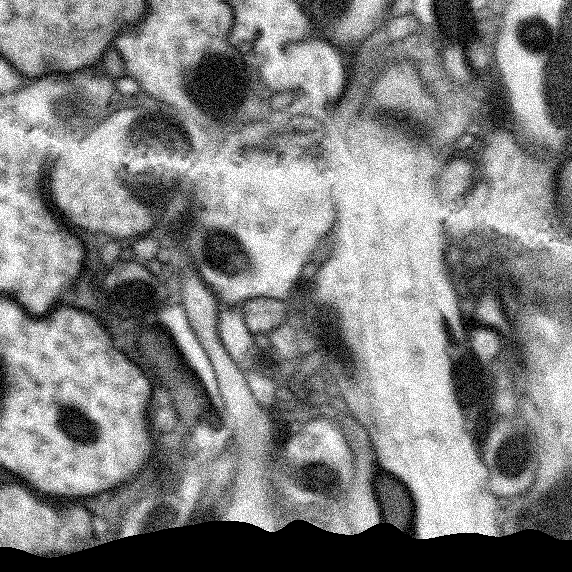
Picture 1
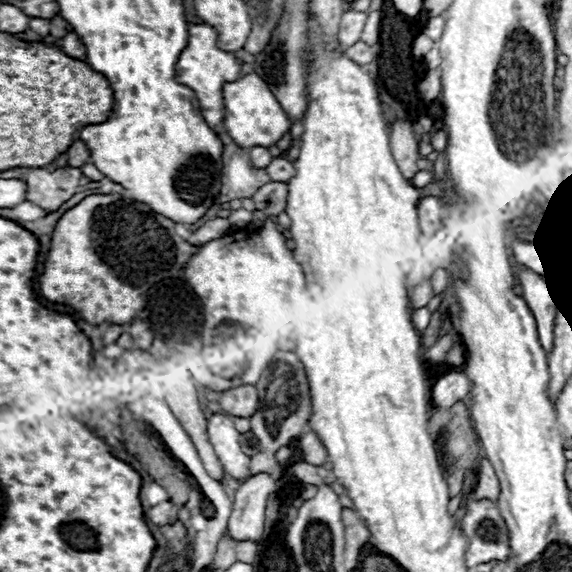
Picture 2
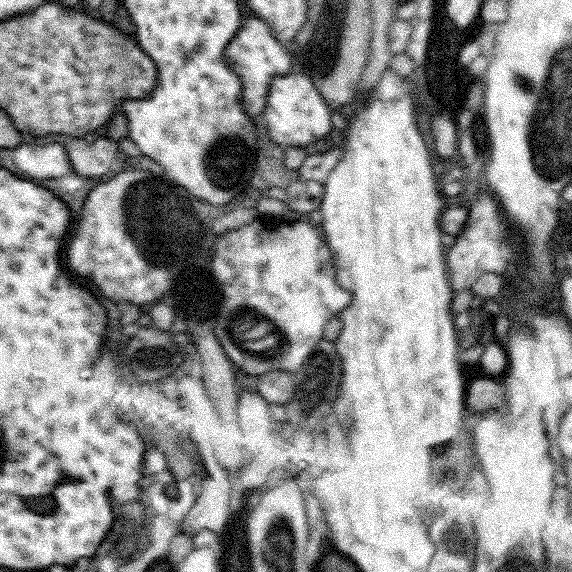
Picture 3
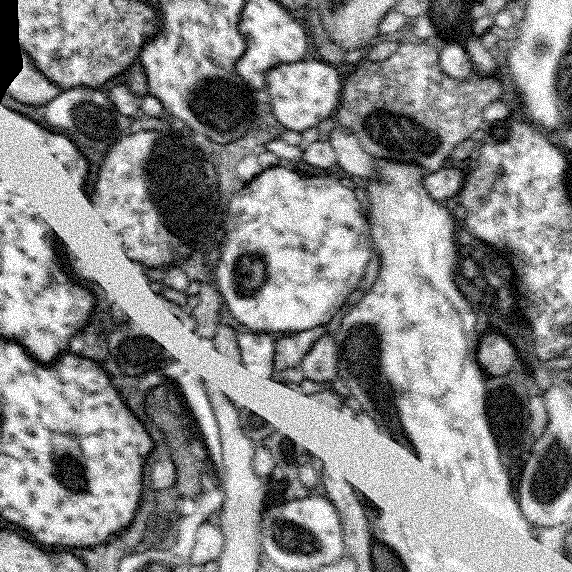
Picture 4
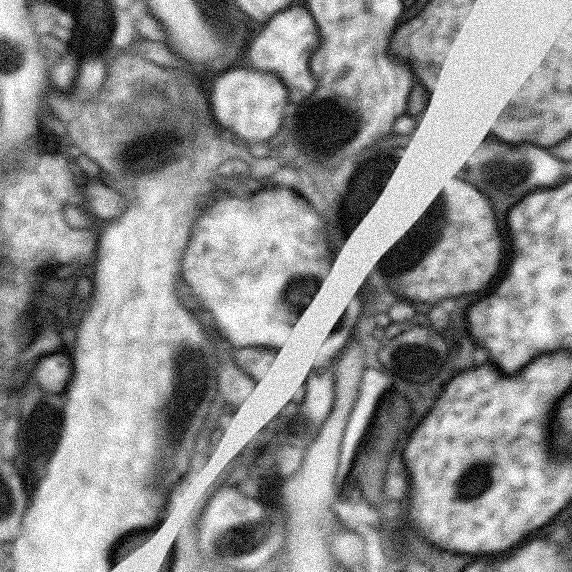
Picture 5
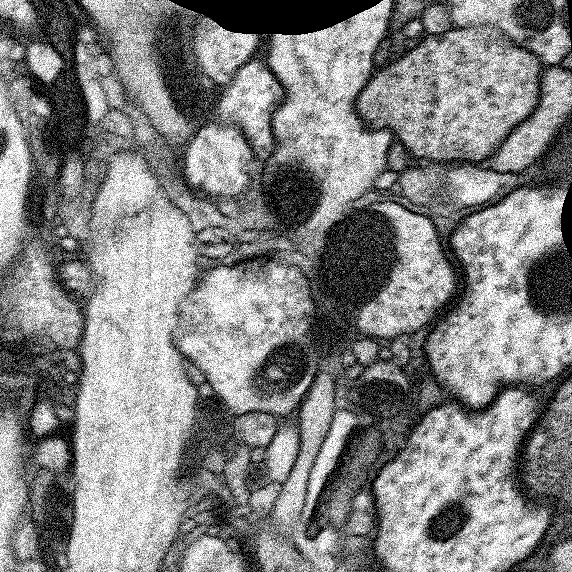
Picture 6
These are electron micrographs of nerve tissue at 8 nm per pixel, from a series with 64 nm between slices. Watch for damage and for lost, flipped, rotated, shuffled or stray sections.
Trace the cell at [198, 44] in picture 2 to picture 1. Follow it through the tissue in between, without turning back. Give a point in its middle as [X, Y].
[266, 10]

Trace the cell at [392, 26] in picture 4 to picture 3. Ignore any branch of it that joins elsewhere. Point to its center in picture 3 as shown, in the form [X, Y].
[397, 37]

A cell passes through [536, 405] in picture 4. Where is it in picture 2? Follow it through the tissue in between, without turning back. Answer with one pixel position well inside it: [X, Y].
[488, 487]

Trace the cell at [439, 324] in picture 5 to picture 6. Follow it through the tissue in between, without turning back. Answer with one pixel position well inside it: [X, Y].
[401, 351]

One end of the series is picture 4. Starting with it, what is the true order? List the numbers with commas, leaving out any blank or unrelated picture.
4, 5, 1, 6, 3, 2

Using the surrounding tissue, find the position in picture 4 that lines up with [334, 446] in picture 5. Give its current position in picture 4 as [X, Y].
[226, 435]

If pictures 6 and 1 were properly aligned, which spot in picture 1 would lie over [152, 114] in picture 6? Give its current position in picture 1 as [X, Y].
[370, 20]

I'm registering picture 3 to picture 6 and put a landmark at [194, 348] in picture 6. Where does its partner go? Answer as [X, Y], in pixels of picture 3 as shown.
[335, 301]

